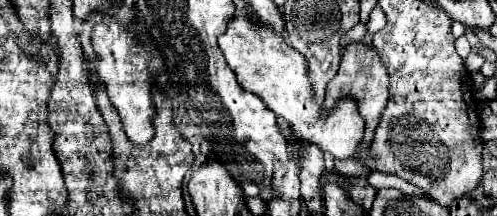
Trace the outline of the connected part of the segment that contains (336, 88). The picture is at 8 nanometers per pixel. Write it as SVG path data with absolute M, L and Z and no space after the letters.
M361 42L359 44L349 44L343 50L343 58L341 58L341 66L339 66L337 76L327 86L327 96L325 96L325 102L323 102L325 112L331 112L343 96L355 98L357 104L359 104L359 114L365 120L363 146L369 146L373 142L373 134L375 134L375 128L379 124L381 112L387 106L387 96L389 96L387 84L389 84L389 74L383 68L383 64L377 56L377 50L375 48L365 48Z

